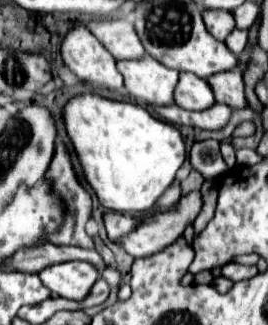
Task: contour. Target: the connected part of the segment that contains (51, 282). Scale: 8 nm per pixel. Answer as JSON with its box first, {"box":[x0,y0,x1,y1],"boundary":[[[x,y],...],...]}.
{"box":[39,261,99,301],"boundary":[[[67,261],[45,267],[39,271],[41,283],[51,291],[65,299],[81,301],[89,293],[89,287],[97,281],[99,273],[95,265],[87,261]]]}

